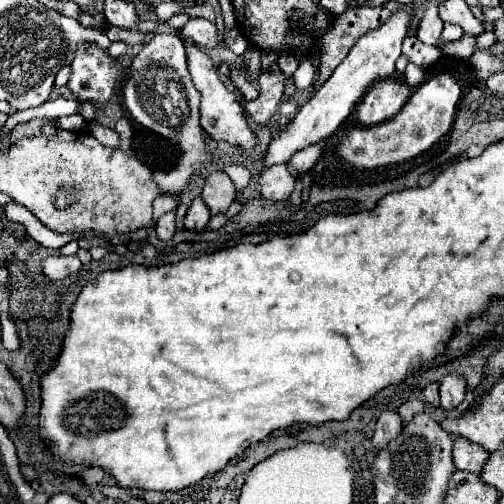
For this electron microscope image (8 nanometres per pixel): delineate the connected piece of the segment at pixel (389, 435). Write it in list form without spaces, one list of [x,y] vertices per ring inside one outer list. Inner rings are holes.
[[[385,410],[379,416],[377,424],[375,424],[375,434],[373,434],[373,446],[375,446],[375,450],[385,446],[389,440],[393,440],[399,434],[401,426],[403,426],[403,420],[401,420],[399,412],[397,410]]]

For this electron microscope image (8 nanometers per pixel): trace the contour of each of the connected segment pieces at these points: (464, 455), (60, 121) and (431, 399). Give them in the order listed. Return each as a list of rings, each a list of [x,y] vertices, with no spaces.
[[[457,438],[453,446],[453,460],[457,470],[467,470],[467,472],[481,472],[483,464],[487,462],[489,452],[465,438]]]
[[[75,114],[75,116],[61,116],[57,118],[57,128],[63,128],[63,130],[83,130],[87,126],[85,118],[81,114]]]
[[[431,382],[425,386],[423,390],[425,394],[425,400],[431,404],[431,406],[439,406],[439,384],[437,382]]]

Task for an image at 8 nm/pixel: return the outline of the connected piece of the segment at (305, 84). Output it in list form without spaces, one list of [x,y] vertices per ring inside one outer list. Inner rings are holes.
[[[309,58],[301,60],[301,62],[299,62],[299,68],[295,70],[295,86],[297,86],[299,90],[311,88],[311,84],[313,84],[313,74],[315,74],[315,68],[313,68],[311,60],[309,60]]]

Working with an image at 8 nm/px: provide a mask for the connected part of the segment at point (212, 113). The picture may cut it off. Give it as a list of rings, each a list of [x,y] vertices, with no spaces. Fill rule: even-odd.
[[[177,32],[177,36],[181,38],[183,46],[185,46],[185,54],[187,54],[187,66],[193,78],[195,88],[201,92],[201,104],[199,104],[199,112],[201,112],[201,126],[203,130],[213,138],[213,140],[225,140],[229,144],[237,144],[241,148],[253,148],[257,144],[255,136],[251,134],[245,116],[241,114],[241,106],[235,98],[235,94],[219,80],[217,76],[217,68],[213,66],[211,58],[197,48],[197,44],[191,38],[185,38],[181,32]]]

